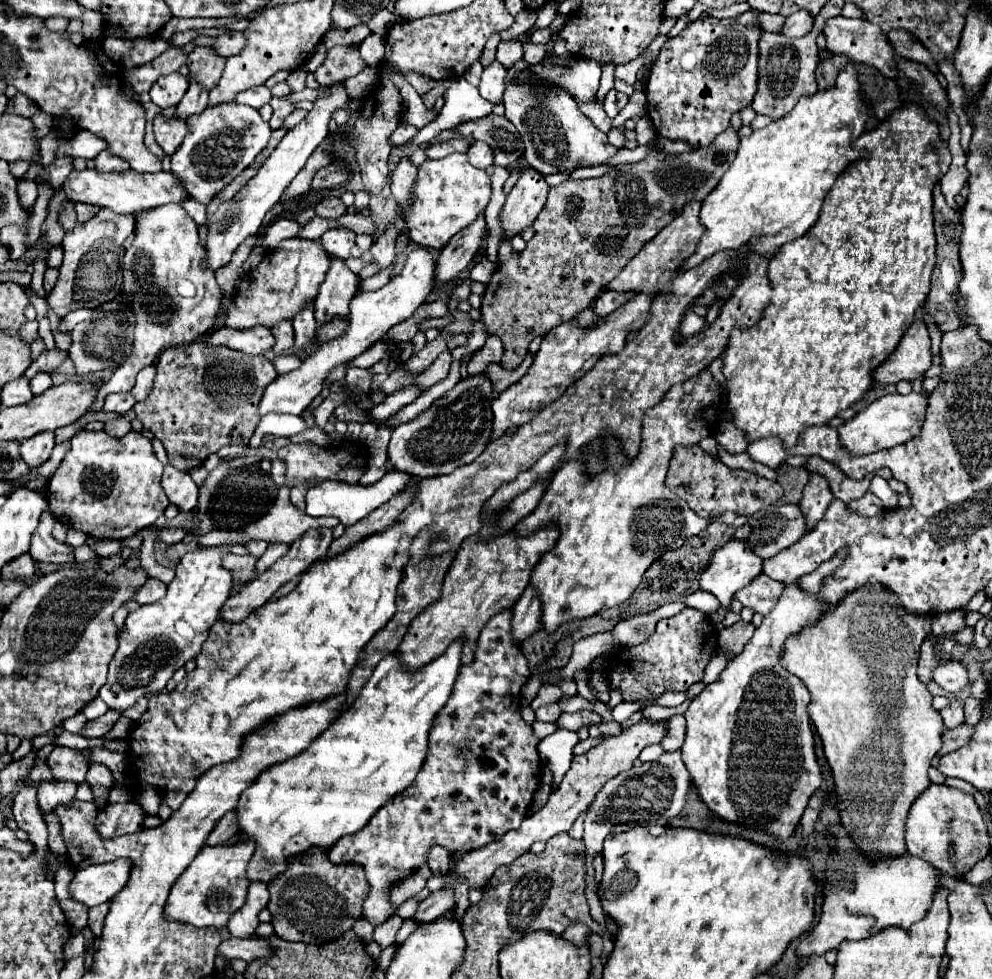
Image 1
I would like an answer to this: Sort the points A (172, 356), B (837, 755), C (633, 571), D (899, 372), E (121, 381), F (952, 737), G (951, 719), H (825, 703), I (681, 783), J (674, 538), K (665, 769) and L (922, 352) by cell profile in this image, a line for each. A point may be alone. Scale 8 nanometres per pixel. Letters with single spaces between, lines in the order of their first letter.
A
B H
C J
D L
E
F
G
I K

